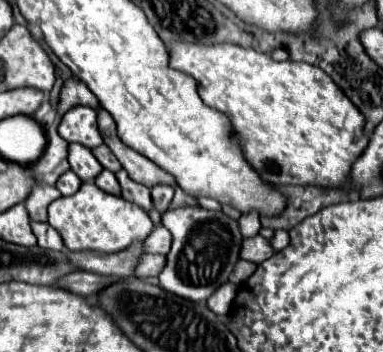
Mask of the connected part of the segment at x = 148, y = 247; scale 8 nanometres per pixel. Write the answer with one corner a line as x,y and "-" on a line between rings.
155,226
155,230
151,232
151,236
143,242
143,252
147,254
167,254
171,248
171,232
167,232
167,228
163,226

